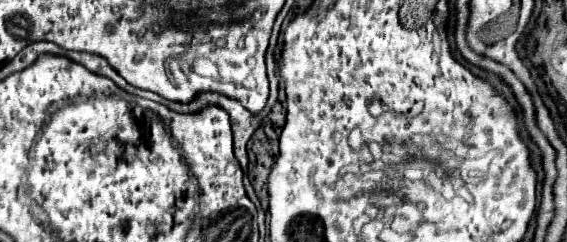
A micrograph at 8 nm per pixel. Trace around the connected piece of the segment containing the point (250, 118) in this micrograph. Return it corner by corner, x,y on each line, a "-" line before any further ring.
214,97
212,105
224,109
230,117
230,125
232,125
232,135
234,135
234,155
242,167
242,171
246,171
248,167
248,155
246,155
246,143
250,141
250,137
254,135
254,131
260,127
262,123
262,115
252,115
248,111
244,111
244,107
228,97

